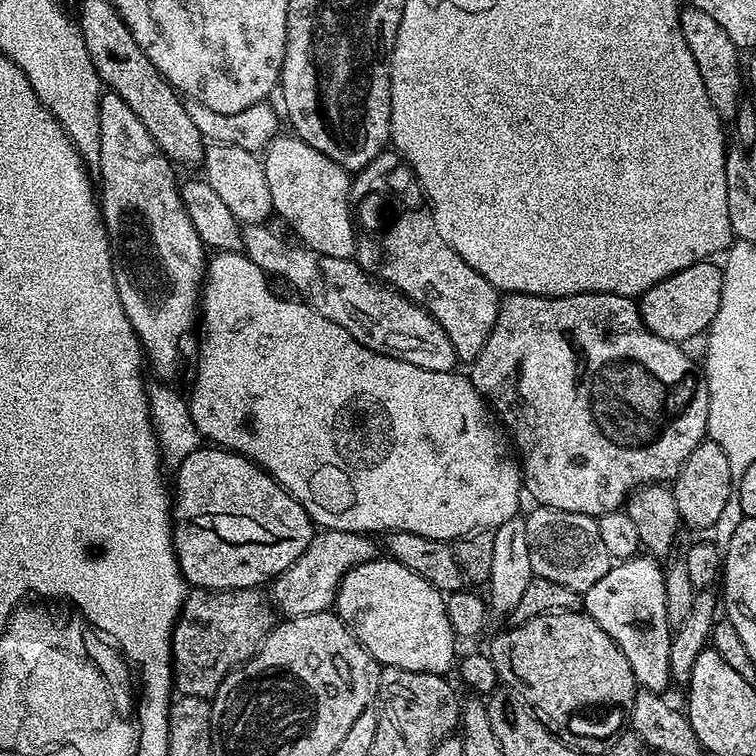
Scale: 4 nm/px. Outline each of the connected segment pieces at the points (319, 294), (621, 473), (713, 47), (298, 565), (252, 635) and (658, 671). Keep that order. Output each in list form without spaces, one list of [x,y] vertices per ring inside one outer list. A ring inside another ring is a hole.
[[[245,224],[241,227],[241,242],[244,255],[254,262],[269,277],[281,276],[295,295],[301,301],[307,302],[316,309],[318,314],[330,318],[330,322],[338,322],[346,334],[350,334],[361,344],[378,354],[386,354],[390,358],[398,358],[402,362],[410,362],[410,366],[422,366],[422,370],[435,372],[451,372],[457,367],[456,351],[450,346],[450,338],[446,338],[446,330],[438,326],[438,322],[424,307],[409,300],[403,292],[387,283],[379,284],[371,280],[358,265],[355,259],[327,257],[326,254],[316,253],[314,249],[305,246],[291,248],[283,244],[274,233],[264,224]]]
[[[510,292],[501,299],[494,330],[490,338],[486,338],[482,354],[471,361],[470,379],[480,395],[494,409],[495,415],[502,421],[510,436],[512,431],[511,439],[522,465],[523,491],[527,495],[529,492],[541,508],[566,510],[570,514],[586,514],[599,518],[608,512],[623,509],[630,493],[643,484],[663,484],[675,480],[686,458],[690,458],[692,451],[706,439],[708,385],[704,383],[701,373],[692,369],[692,360],[684,350],[681,345],[650,334],[648,327],[640,320],[639,303],[631,296],[605,292],[587,292],[573,296],[535,296]]]
[[[681,7],[680,29],[682,38],[686,38],[686,46],[690,46],[690,54],[694,54],[694,66],[698,66],[698,74],[702,74],[702,86],[706,86],[706,94],[716,115],[721,121],[731,121],[742,103],[740,91],[746,88],[742,60],[740,64],[741,49],[737,48],[734,42],[730,42],[730,34],[726,34],[726,30],[722,30],[722,26],[718,26],[718,22],[714,22],[714,18],[706,14],[706,10]]]
[[[346,530],[317,531],[312,537],[310,546],[306,546],[306,550],[302,550],[300,557],[282,575],[271,581],[270,589],[272,588],[272,592],[270,591],[270,596],[278,609],[279,615],[281,617],[284,615],[284,618],[291,618],[329,611],[336,603],[336,592],[340,589],[340,583],[344,575],[350,570],[354,570],[354,566],[362,566],[366,562],[377,559],[376,544],[372,540],[375,539],[363,532],[347,532]]]
[[[226,588],[191,589],[185,595],[171,638],[173,687],[180,696],[211,699],[225,677],[248,661],[265,637],[271,635],[276,612],[269,597],[262,593],[261,589],[255,588]]]
[[[647,554],[629,556],[613,563],[611,570],[602,578],[598,578],[598,582],[594,582],[594,586],[590,586],[590,590],[582,594],[582,608],[590,618],[594,618],[594,622],[598,622],[598,626],[602,626],[602,630],[606,630],[606,634],[610,634],[610,638],[614,638],[619,648],[624,649],[626,658],[630,662],[630,670],[634,670],[636,675],[637,685],[640,688],[648,688],[652,692],[663,693],[664,687],[669,687],[672,679],[670,646],[672,645],[673,629],[668,627],[666,618],[665,569],[660,568],[660,564],[659,559]]]

